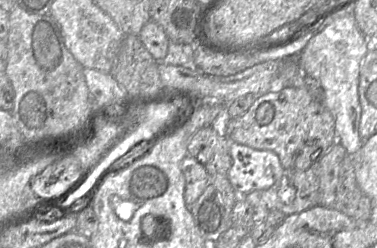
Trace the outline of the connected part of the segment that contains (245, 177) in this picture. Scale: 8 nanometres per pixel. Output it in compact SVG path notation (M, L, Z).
M230 142L232 165L226 176L239 196L273 186L282 176L277 154L270 150L257 150Z

